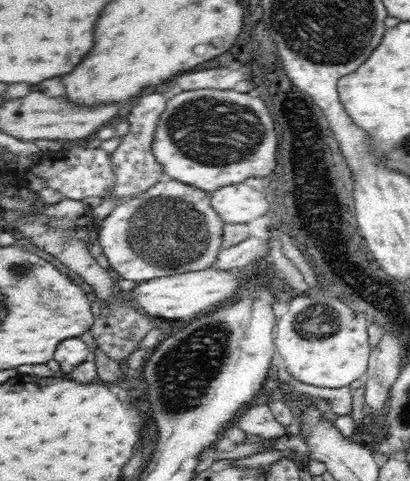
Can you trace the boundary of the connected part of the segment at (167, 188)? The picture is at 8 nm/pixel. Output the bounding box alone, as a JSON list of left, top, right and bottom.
[96,180,225,282]

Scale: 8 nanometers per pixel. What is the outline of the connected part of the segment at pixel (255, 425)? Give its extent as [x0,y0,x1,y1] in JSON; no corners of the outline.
[232,402,288,439]

